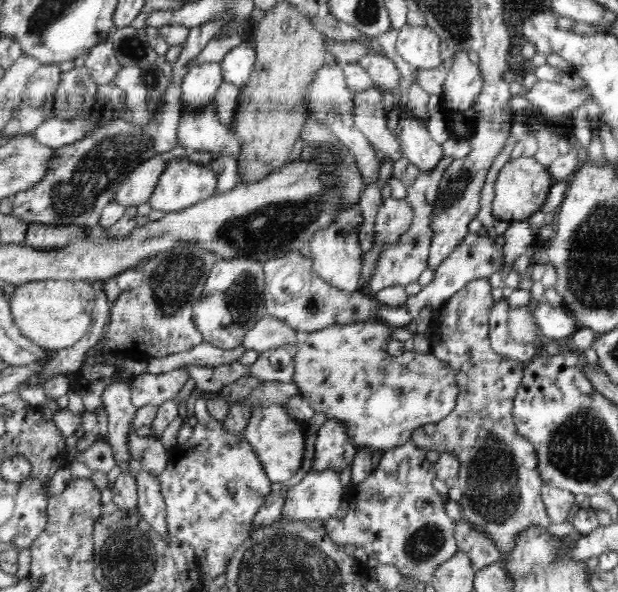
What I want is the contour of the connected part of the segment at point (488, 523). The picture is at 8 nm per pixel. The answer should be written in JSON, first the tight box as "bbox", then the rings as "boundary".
{"bbox":[411,278,551,557],"boundary":[[[489,278],[473,279],[461,291],[447,298],[447,302],[440,308],[439,321],[428,333],[430,339],[430,353],[437,359],[445,361],[456,375],[459,394],[456,405],[445,419],[437,423],[421,425],[413,431],[411,440],[417,447],[426,451],[452,453],[460,461],[458,471],[458,486],[462,491],[459,501],[461,517],[470,522],[479,532],[486,534],[503,557],[513,549],[519,533],[525,533],[529,527],[543,527],[551,525],[541,497],[541,488],[545,481],[538,470],[538,458],[533,444],[527,438],[517,433],[513,421],[514,399],[522,383],[522,370],[526,364],[519,360],[495,353],[490,344],[488,334],[490,313],[496,302],[493,300],[492,286]]]}

